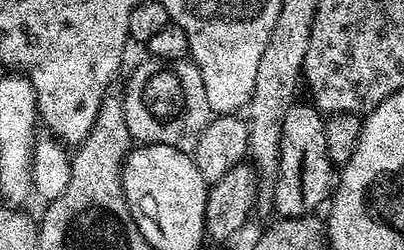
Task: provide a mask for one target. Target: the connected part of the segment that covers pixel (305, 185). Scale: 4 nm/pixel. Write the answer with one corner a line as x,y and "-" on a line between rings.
296,101
285,113
285,125
281,125
279,146
279,172
273,180
275,187
275,215
292,219
302,215
314,215
319,206
328,202
333,191
333,164
329,149
325,149
325,119
318,107
307,101

